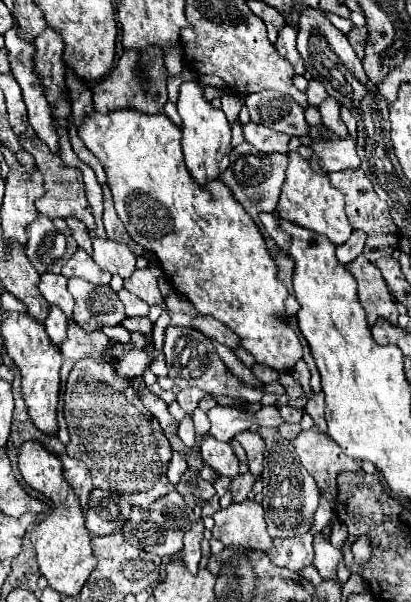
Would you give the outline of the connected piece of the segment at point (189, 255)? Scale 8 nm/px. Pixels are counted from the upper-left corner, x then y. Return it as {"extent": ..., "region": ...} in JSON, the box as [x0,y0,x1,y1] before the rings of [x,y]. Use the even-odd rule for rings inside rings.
{"extent":[79,111,303,371],"region":[[[93,111],[79,127],[79,137],[101,161],[113,193],[115,213],[129,237],[159,259],[173,289],[187,297],[201,315],[211,315],[227,325],[257,363],[277,371],[293,369],[303,355],[303,347],[285,319],[285,299],[289,291],[279,279],[279,269],[265,247],[261,231],[233,195],[229,195],[229,189],[219,179],[205,187],[195,185],[181,153],[181,129],[163,113],[141,115],[139,111],[113,111],[97,115]]]}

